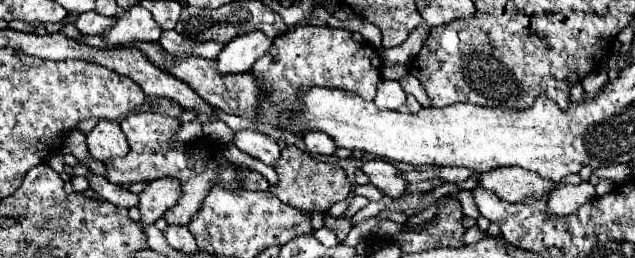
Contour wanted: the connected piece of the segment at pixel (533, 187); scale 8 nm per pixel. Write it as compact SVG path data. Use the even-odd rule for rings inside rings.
M501 166L497 170L489 170L489 172L481 174L479 186L495 192L505 202L517 204L517 202L523 202L525 198L541 198L561 184L578 185L581 182L579 174L571 174L560 182L553 182L545 180L539 174L533 174L529 170L517 170L513 166Z

